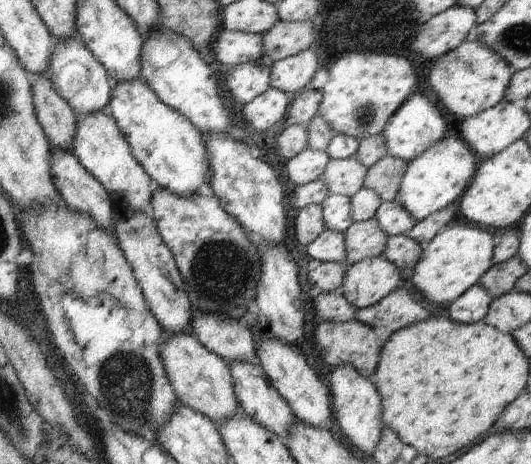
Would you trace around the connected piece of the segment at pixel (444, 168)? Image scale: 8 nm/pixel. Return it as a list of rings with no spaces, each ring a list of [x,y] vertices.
[[[455,137],[443,138],[427,148],[419,157],[407,161],[396,201],[417,221],[424,220],[458,201],[470,184],[476,169],[475,152],[466,143]]]

